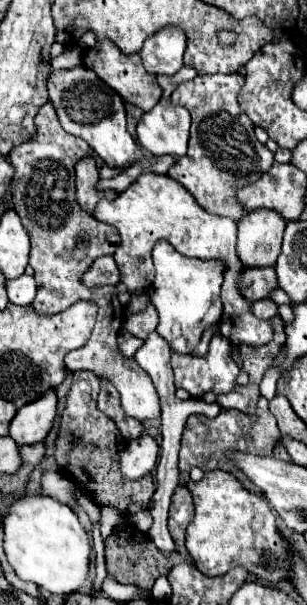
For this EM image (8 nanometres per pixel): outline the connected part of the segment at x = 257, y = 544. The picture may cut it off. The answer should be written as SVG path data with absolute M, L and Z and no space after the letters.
M206 472L200 482L188 482L196 516L186 530L186 548L204 576L222 576L232 568L244 568L268 586L290 580L290 544L282 538L270 504L246 490L230 472Z

